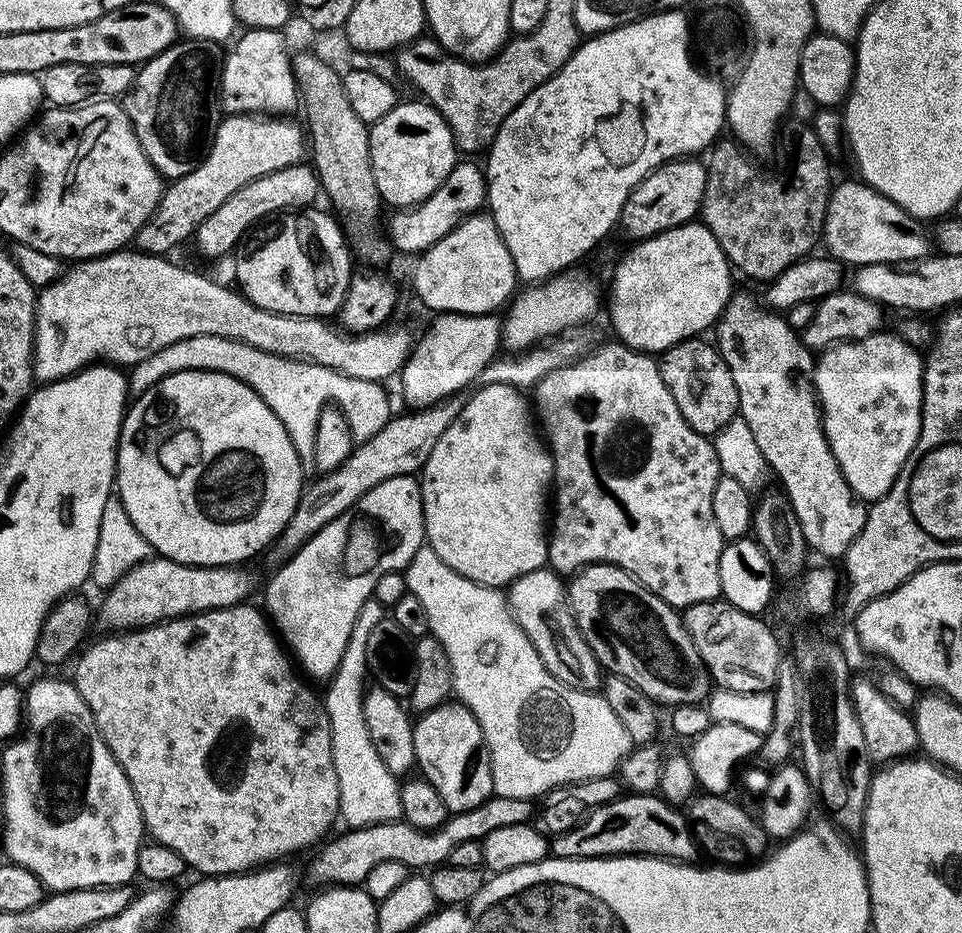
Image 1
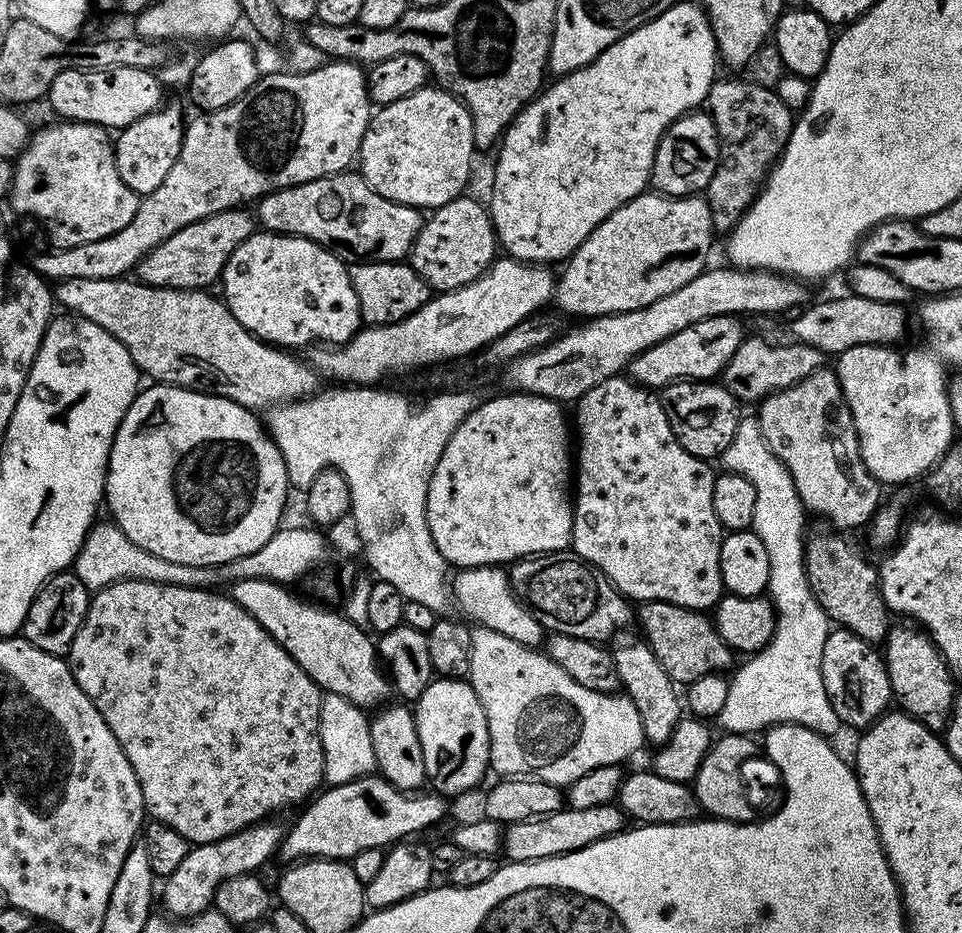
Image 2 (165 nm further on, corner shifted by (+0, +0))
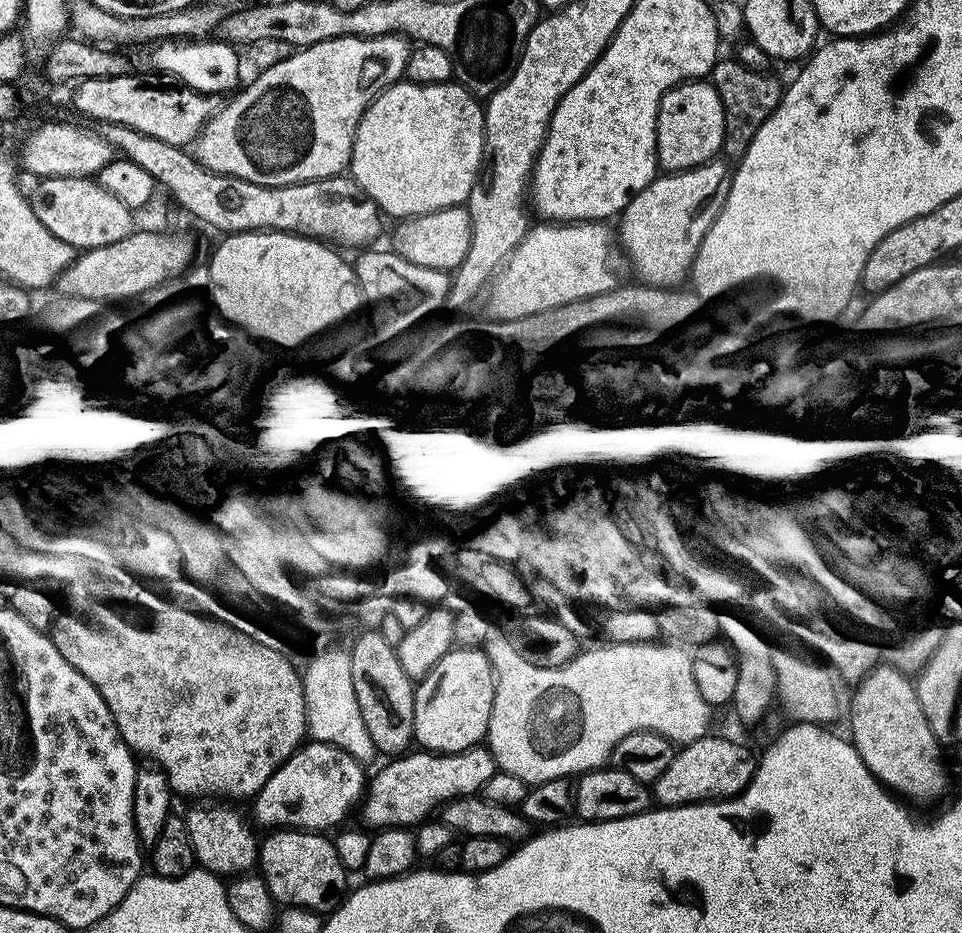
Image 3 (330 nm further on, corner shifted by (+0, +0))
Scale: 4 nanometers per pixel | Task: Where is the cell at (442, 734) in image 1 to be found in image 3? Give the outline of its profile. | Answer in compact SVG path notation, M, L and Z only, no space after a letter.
M453 647L426 674L424 679L415 685L414 698L414 740L421 749L430 752L463 752L466 748L475 748L488 735L488 723L492 714L492 703L496 694L496 673L492 670L492 662L487 651L479 648Z

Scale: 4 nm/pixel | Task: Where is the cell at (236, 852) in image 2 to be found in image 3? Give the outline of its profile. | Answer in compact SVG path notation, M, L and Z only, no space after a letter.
M305 743L283 766L262 786L262 790L256 793L251 801L252 812L256 815L255 823L261 824L264 830L279 830L281 828L299 828L310 832L323 833L324 828L335 829L343 825L348 811L359 805L366 796L366 776L364 780L365 765L355 760L346 750L342 750L333 744Z

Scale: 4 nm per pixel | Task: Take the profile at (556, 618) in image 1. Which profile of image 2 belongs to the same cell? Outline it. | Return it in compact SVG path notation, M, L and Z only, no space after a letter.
M503 567L459 569L451 581L450 592L454 597L455 607L457 604L465 612L463 615L469 621L476 620L472 622L479 627L489 628L498 634L506 634L506 638L514 638L514 642L525 644L527 648L539 649L541 647L546 636L546 629L540 623L536 613L517 593L512 591L507 571Z

